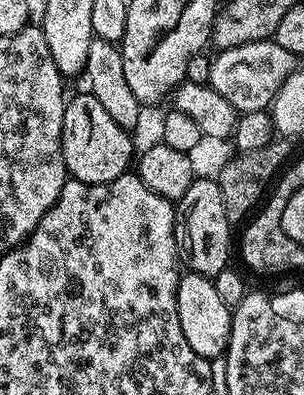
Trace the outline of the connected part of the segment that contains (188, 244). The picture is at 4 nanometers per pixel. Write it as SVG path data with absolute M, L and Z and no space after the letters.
M196 177L189 185L185 197L178 200L177 215L181 221L175 224L175 243L179 247L182 262L184 264L187 262L186 270L196 275L206 275L208 277L213 277L224 271L232 262L231 231L233 231L233 224L227 216L225 197L221 197L218 178L203 179L203 177Z

